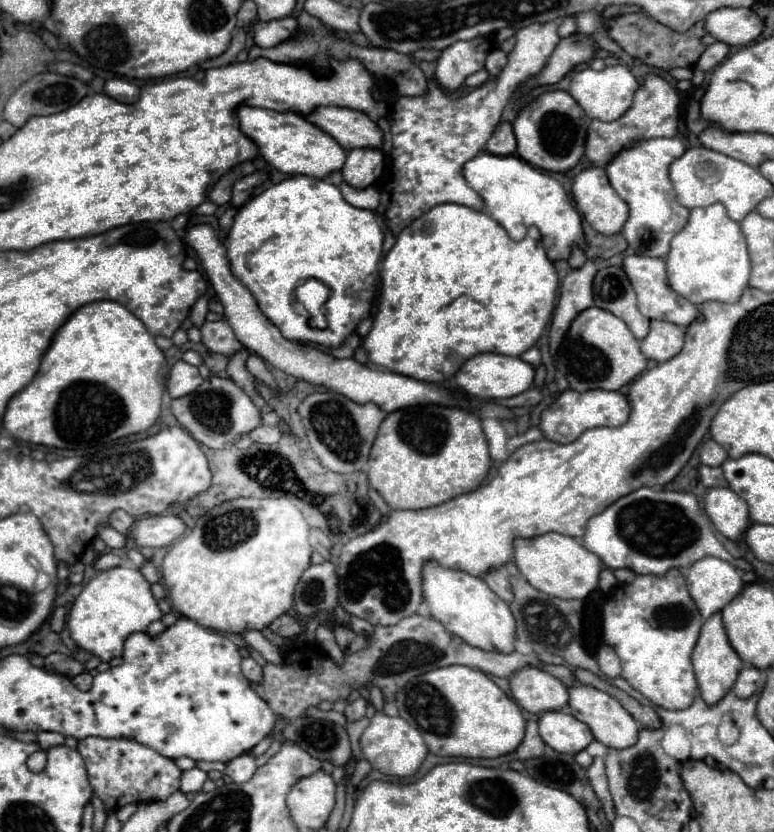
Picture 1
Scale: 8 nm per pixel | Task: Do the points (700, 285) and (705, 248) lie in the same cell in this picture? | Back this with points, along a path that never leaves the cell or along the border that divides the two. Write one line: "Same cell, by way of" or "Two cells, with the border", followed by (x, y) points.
Same cell, by way of (691, 265)

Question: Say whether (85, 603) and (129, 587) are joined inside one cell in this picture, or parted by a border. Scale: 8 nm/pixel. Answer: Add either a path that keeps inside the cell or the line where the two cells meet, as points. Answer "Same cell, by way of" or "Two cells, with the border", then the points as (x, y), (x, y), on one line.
Same cell, by way of (93, 603)

